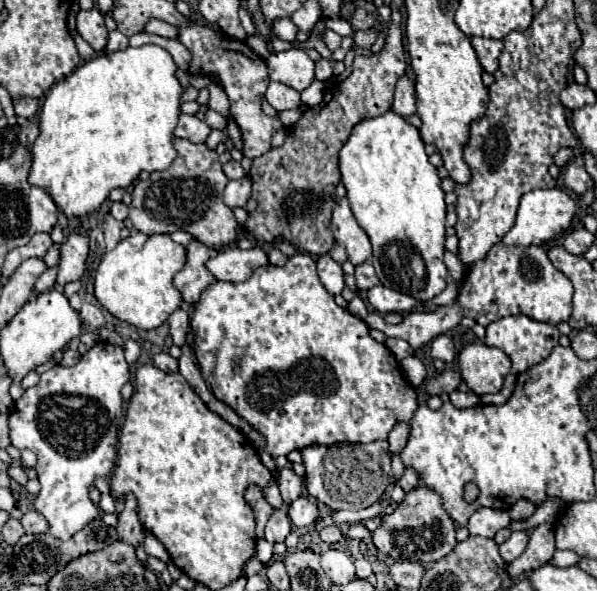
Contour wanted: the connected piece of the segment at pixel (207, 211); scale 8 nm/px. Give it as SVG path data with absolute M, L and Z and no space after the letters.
M175 138L177 158L163 172L151 172L147 182L139 180L133 188L133 202L129 206L129 220L145 234L171 234L175 230L191 232L209 248L223 250L237 240L237 220L231 208L223 202L227 176L221 170L219 154L205 144L193 144Z

